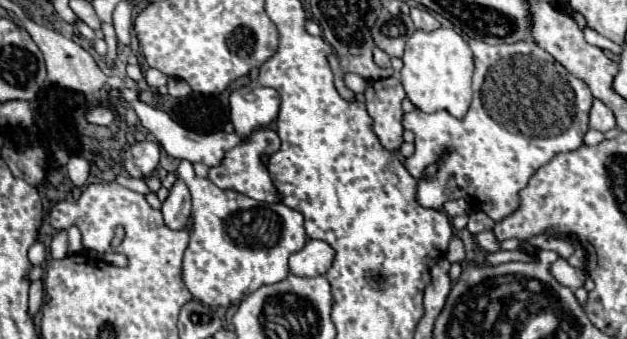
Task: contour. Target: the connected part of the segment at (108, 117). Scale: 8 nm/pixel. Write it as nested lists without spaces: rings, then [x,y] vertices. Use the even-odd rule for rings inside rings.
[[[104,105],[88,109],[86,117],[88,117],[90,123],[96,123],[96,125],[110,125],[114,121],[114,113],[108,107],[104,107]]]

